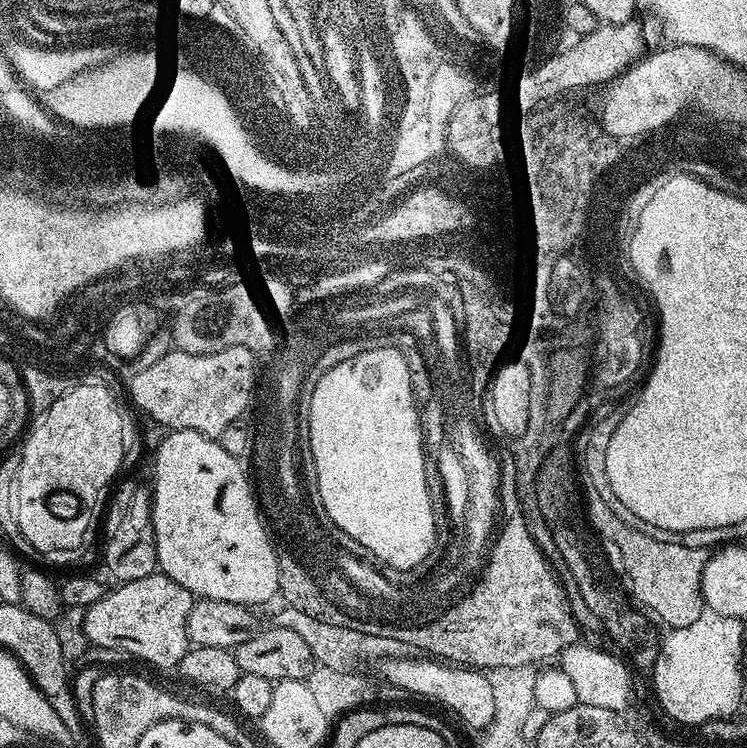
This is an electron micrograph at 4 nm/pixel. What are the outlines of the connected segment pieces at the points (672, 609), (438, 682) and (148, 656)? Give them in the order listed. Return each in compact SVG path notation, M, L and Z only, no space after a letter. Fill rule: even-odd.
M627 519L621 524L604 524L604 528L608 528L608 532L596 533L604 559L608 562L613 577L622 585L623 591L633 601L636 599L645 608L641 608L645 613L651 614L657 621L660 619L669 629L674 629L690 625L706 609L700 593L703 568L700 564L692 564L691 543L671 544L668 541L671 539L649 534L639 527L631 528Z
M426 656L396 657L383 663L384 678L392 685L404 688L412 696L426 696L448 706L474 730L485 731L495 718L493 689L483 671L431 660Z
M159 570L146 578L138 578L138 582L117 583L115 587L113 592L105 591L98 598L98 602L87 608L84 630L89 645L97 644L98 647L109 648L112 652L125 652L128 656L137 656L156 668L175 669L190 647L187 619L194 603L192 592L186 590L186 586L178 586L178 582L174 582Z

